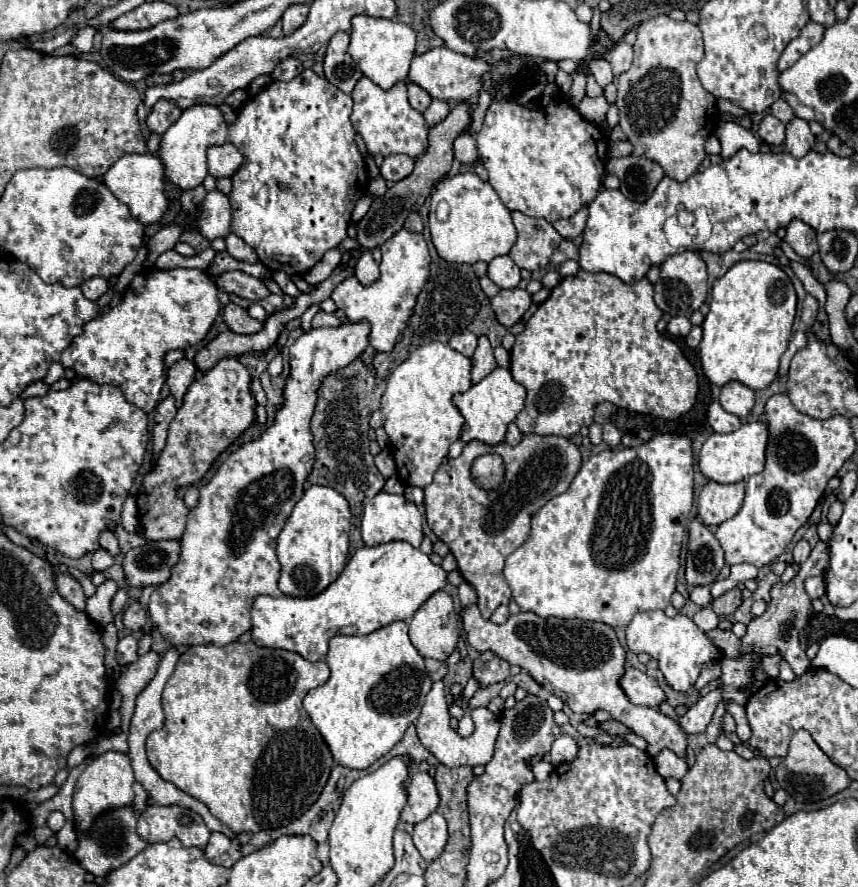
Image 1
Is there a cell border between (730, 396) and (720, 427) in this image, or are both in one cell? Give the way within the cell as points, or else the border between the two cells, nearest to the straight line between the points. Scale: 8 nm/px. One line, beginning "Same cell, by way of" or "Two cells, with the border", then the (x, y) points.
Two cells, with the border (716, 398), (718, 402), (721, 404), (721, 407), (725, 409), (725, 411), (733, 413), (733, 415), (737, 415), (737, 417), (740, 417), (743, 421)

